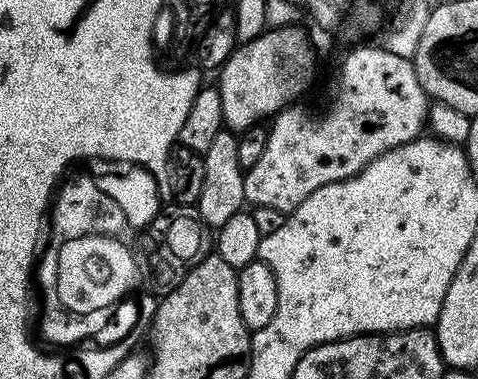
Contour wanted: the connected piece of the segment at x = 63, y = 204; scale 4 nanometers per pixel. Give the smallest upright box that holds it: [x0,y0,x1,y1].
[34,180,114,346]

